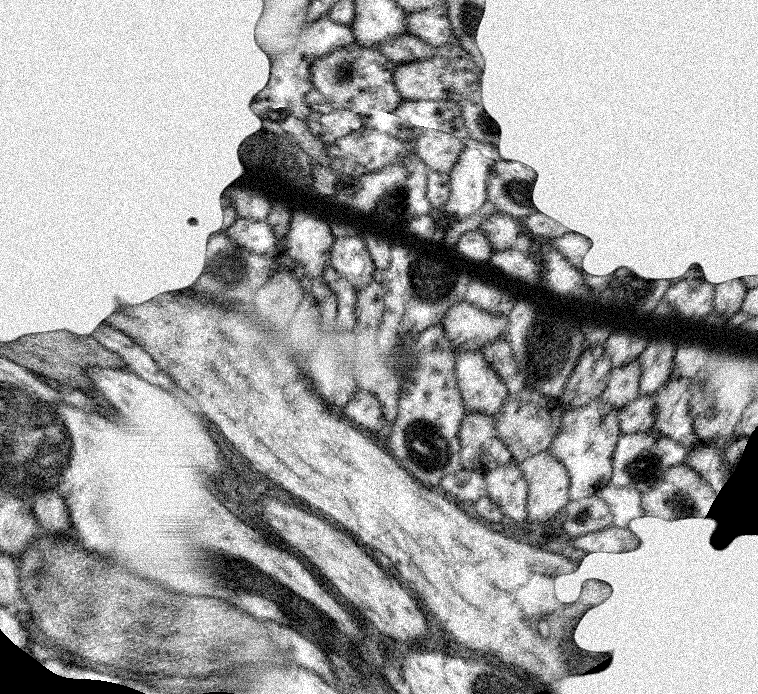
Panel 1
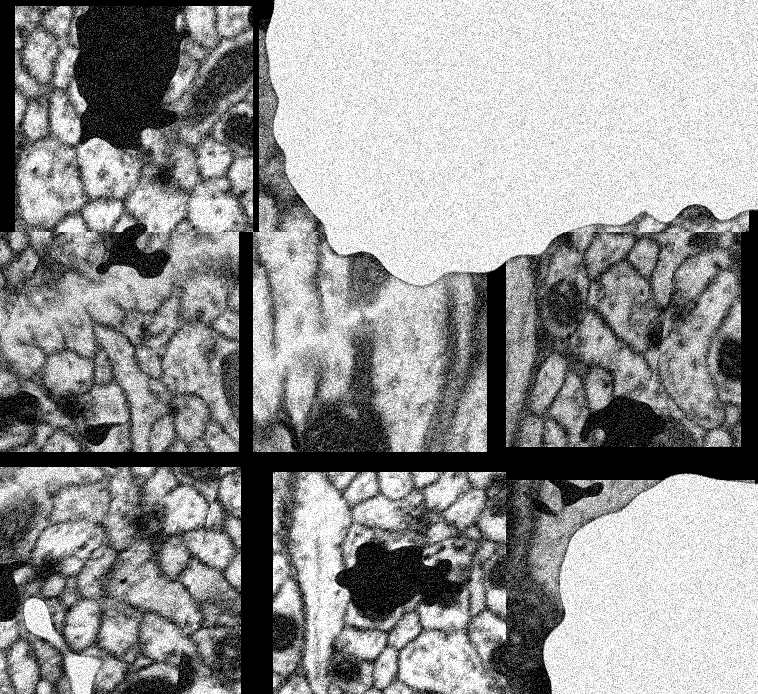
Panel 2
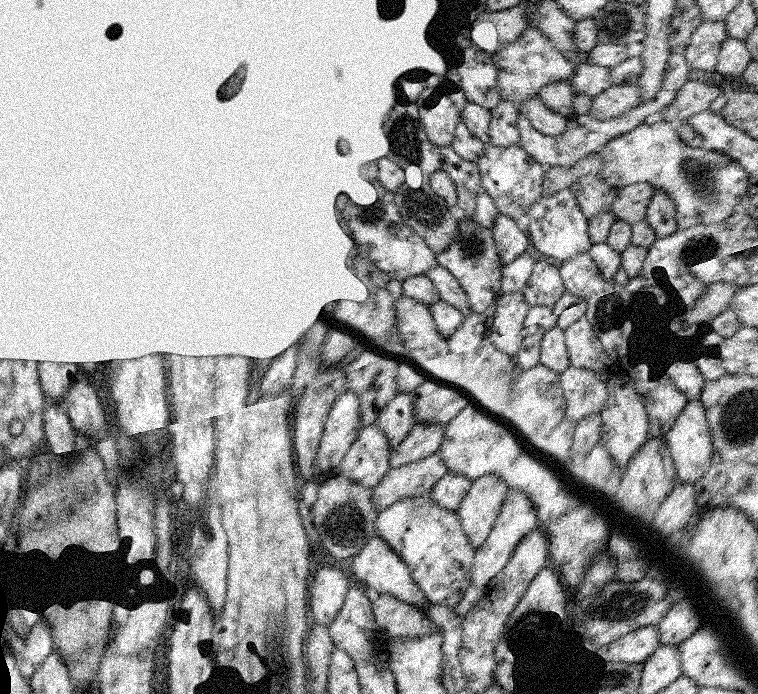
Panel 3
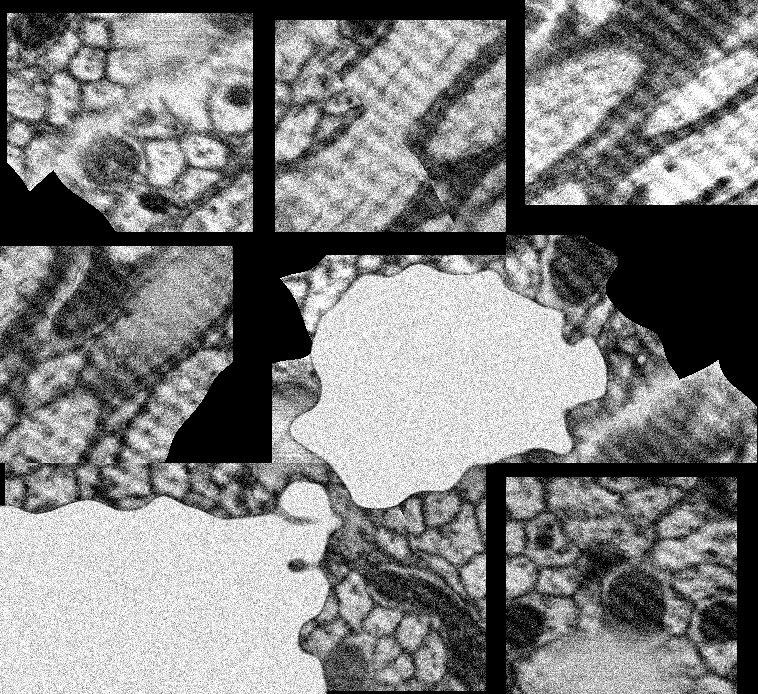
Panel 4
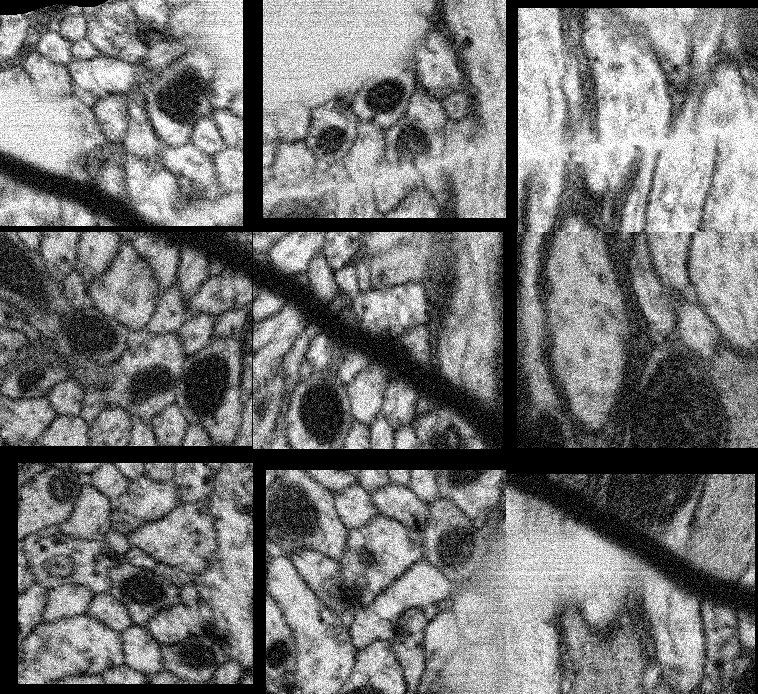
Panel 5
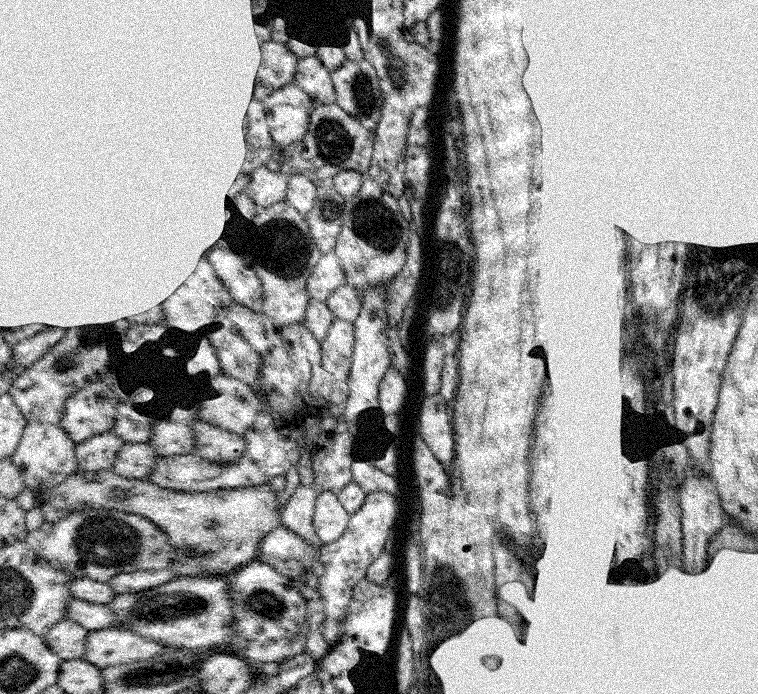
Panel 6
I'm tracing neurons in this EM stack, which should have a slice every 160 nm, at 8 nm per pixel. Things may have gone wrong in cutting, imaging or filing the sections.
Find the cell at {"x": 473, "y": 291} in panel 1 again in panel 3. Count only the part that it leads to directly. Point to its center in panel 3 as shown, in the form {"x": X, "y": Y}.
{"x": 382, "y": 234}

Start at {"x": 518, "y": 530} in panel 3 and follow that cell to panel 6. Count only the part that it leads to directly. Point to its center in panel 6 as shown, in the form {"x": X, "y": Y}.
{"x": 297, "y": 514}

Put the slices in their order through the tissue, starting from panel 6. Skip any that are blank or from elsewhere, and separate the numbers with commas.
6, 3, 2, 5, 4, 1

